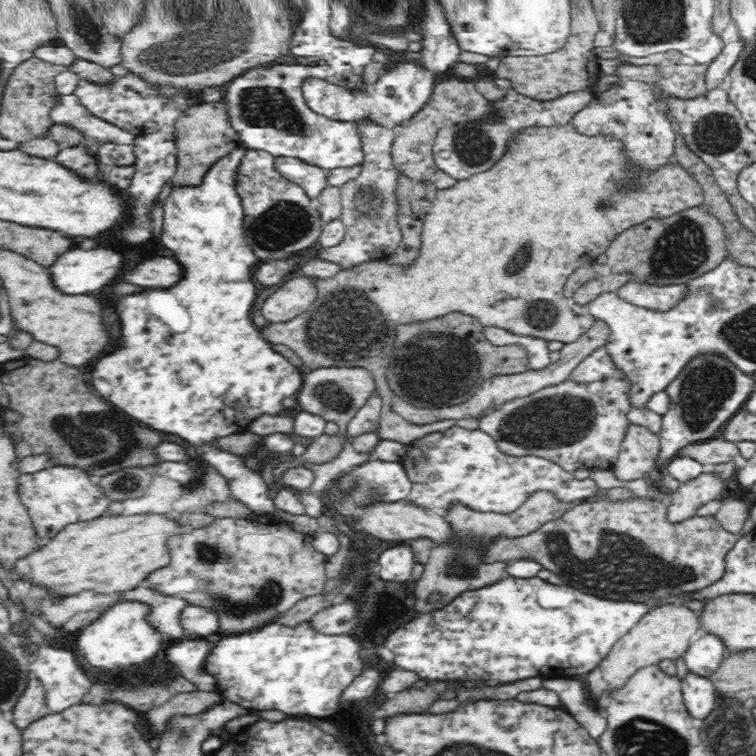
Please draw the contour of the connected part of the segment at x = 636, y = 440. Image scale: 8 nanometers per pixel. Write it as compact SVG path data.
M642 425L627 428L612 474L620 481L647 479L660 452L660 437Z

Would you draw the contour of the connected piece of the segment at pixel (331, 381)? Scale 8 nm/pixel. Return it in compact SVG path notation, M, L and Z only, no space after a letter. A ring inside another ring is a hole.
M317 368L303 372L304 380L296 396L297 406L302 411L334 422L340 428L347 428L355 414L366 404L366 401L376 395L376 383L369 370L365 368Z

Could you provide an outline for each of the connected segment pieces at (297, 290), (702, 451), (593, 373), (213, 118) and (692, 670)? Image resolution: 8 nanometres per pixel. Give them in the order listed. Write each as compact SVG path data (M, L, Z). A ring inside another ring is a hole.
M290 276L282 285L270 291L266 300L261 300L260 314L270 324L284 323L308 310L316 300L314 279Z
M712 438L692 446L686 446L677 452L680 457L690 457L705 466L735 462L741 465L743 460L738 444L722 438Z
M607 348L595 350L578 365L570 375L574 383L588 384L594 381L604 381L609 378L624 378L622 371L614 367Z
M214 97L185 110L176 120L173 134L177 146L177 169L176 175L172 178L173 188L188 188L202 184L212 164L216 164L216 161L222 160L223 156L240 146L239 135L231 128L224 104Z
M701 633L692 642L683 659L688 667L688 674L711 679L728 656L727 646L720 638Z

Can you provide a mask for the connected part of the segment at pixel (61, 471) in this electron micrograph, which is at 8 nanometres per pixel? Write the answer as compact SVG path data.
M54 465L35 473L22 473L18 477L18 494L28 509L29 519L36 534L45 540L53 539L69 524L89 521L107 512L111 502L104 495L97 480L82 468Z

